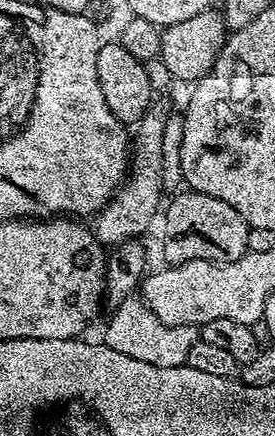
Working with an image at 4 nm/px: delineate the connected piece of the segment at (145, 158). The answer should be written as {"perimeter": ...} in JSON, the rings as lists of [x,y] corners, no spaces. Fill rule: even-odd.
{"perimeter":[[[151,111],[137,122],[131,150],[131,164],[122,188],[119,188],[109,203],[96,217],[94,223],[95,236],[103,246],[113,247],[120,242],[133,240],[143,236],[142,233],[151,225],[160,211],[160,195],[162,196],[162,141],[165,133],[166,115]]]}

